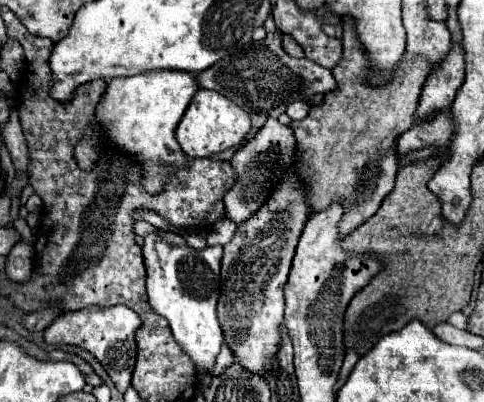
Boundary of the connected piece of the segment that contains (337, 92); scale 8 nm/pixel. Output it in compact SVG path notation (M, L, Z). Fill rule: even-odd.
M349 18L343 20L343 58L333 68L337 88L325 96L323 104L311 106L307 118L291 122L297 138L297 174L305 182L309 210L323 212L333 200L345 204L339 224L341 240L369 220L395 186L395 174L399 170L397 136L415 124L413 112L417 110L425 76L431 70L427 60L403 60L389 84L373 88L365 84L369 72L367 56L361 50L353 22Z

